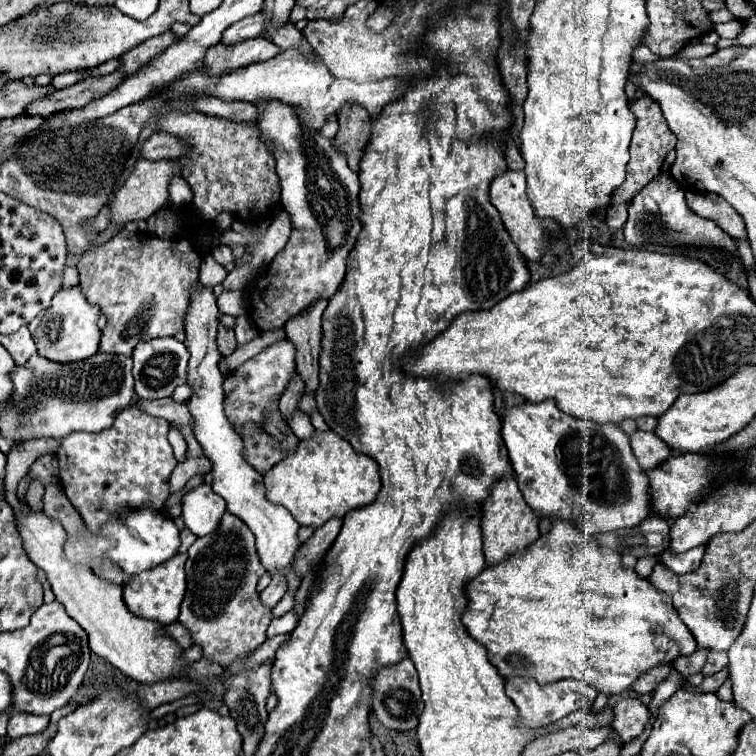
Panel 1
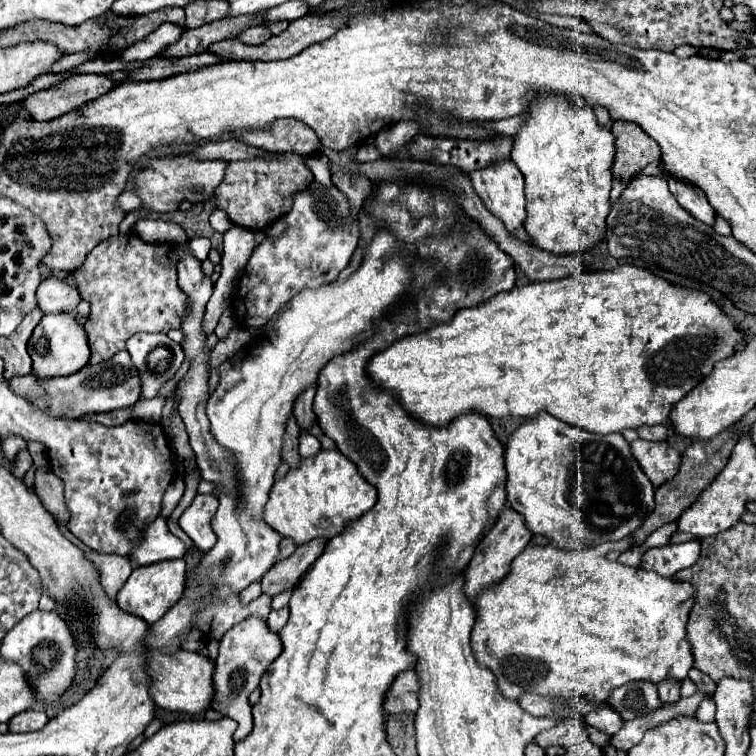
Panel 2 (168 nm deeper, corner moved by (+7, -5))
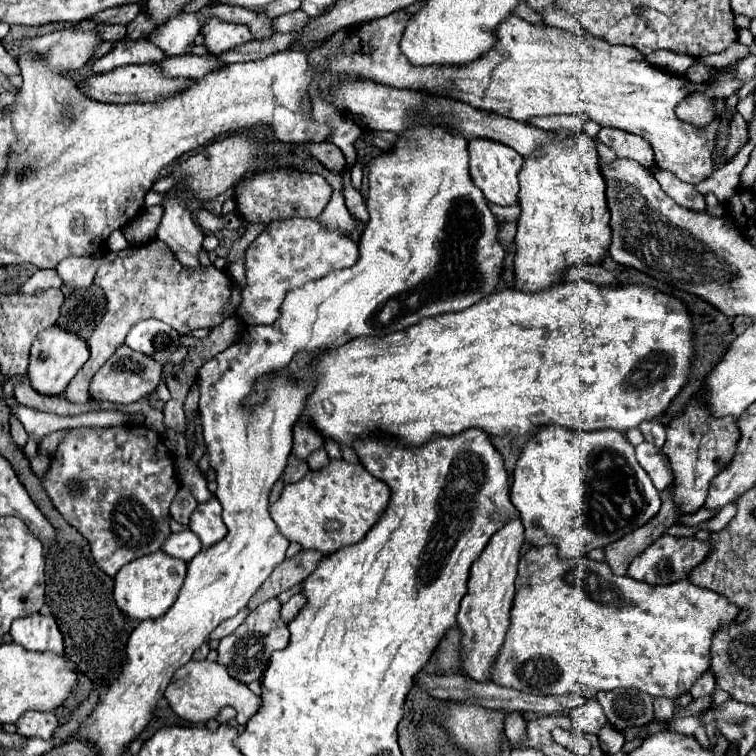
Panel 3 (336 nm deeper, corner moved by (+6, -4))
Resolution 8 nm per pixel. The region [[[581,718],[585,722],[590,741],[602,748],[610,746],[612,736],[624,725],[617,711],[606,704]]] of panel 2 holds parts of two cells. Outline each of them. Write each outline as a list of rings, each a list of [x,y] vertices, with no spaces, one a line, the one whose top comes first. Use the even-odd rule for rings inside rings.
[[[606,704],[598,706],[595,711],[589,711],[587,715],[581,718],[585,722],[585,726],[593,727],[596,731],[612,736],[624,725],[623,719],[617,711]]]
[[[585,726],[585,728],[587,728],[590,741],[598,745],[598,747],[604,748],[610,746],[612,735],[608,735],[606,733],[596,731],[593,729],[593,727]]]

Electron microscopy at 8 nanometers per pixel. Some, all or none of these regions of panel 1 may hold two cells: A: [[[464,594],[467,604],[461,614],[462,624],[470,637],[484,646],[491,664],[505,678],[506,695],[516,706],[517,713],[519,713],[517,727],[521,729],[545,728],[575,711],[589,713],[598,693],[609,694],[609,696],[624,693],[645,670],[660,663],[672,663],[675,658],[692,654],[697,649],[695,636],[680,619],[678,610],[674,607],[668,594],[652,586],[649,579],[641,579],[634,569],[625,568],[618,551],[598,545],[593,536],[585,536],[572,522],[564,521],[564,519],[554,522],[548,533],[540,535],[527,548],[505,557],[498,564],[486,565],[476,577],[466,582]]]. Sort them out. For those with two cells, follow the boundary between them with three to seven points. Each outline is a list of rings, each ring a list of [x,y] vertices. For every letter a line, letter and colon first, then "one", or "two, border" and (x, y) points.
A: two, border (505, 679), (519, 675), (531, 677), (542, 684), (575, 678), (598, 692)

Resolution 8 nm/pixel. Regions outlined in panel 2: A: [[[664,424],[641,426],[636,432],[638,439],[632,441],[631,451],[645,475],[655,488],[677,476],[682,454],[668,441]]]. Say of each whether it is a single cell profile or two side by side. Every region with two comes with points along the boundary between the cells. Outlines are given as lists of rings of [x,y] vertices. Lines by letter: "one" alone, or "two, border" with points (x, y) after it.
A: two, border (638, 438), (653, 440), (667, 440)

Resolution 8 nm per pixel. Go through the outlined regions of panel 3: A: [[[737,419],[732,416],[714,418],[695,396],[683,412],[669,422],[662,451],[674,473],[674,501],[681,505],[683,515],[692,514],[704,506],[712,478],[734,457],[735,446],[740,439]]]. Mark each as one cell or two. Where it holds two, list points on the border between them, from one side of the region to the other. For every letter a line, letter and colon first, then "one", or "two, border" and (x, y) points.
A: one

